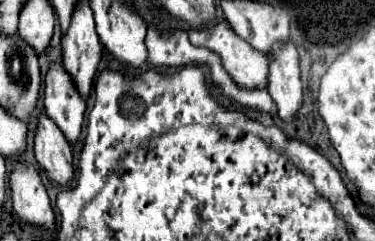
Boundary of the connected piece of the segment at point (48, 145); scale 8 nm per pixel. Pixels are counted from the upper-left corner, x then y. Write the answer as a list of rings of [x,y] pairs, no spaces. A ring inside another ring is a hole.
[[[42,114],[38,122],[34,154],[50,182],[62,188],[70,186],[70,182],[74,180],[72,148],[64,138],[64,134],[56,128],[56,124],[46,114]]]

